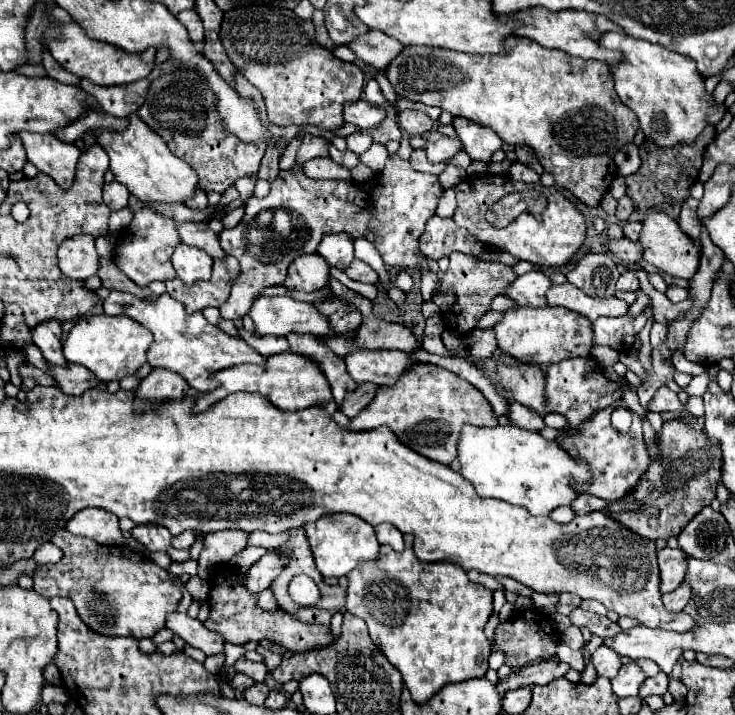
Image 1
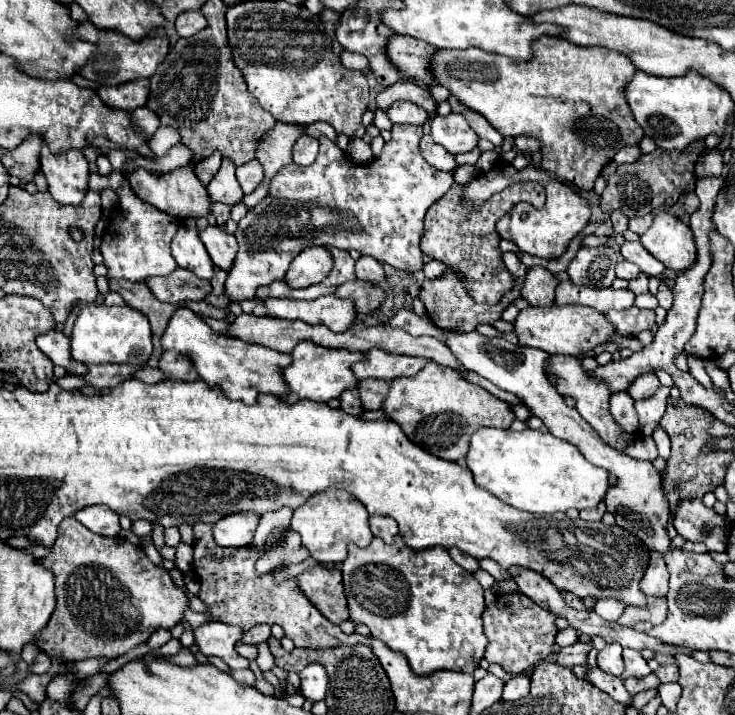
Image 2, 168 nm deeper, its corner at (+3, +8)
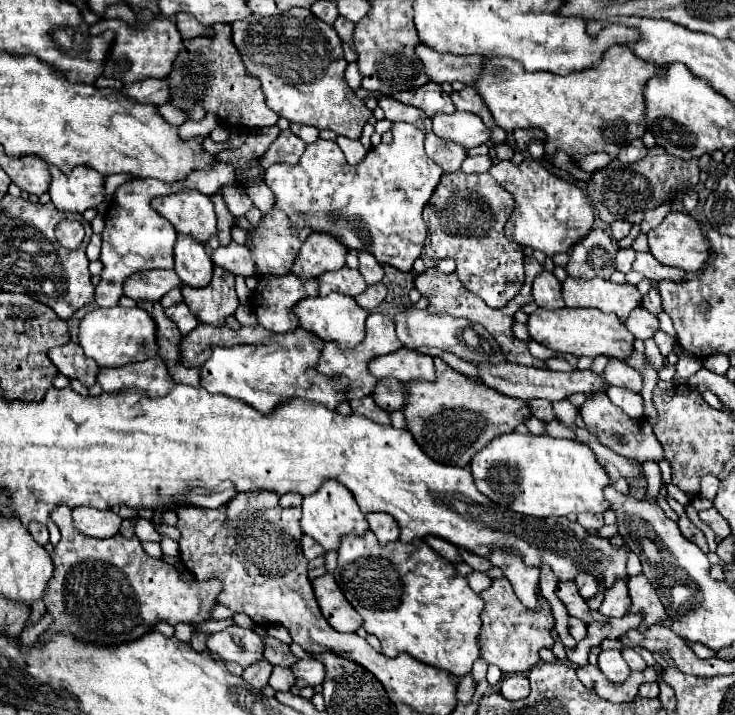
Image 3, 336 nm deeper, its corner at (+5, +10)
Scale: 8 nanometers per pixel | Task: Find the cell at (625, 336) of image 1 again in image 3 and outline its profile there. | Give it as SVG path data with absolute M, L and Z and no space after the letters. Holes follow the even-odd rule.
M642 305L630 313L630 317L624 321L624 325L636 339L648 339L660 329L658 317L654 313L650 313L648 309L644 309Z

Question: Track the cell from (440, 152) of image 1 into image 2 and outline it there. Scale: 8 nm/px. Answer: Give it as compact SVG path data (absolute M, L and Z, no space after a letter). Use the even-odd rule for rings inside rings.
M450 113L446 117L436 115L432 119L432 139L454 155L472 151L478 145L478 135L460 113Z

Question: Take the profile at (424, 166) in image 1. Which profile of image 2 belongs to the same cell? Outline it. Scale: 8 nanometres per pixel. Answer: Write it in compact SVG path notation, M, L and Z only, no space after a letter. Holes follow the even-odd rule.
M424 135L424 137L422 137L422 141L420 141L420 151L422 151L424 159L426 159L432 167L436 167L436 169L440 169L440 171L454 173L454 169L458 167L454 155L448 153L448 151L446 151L444 147L440 147L438 143L434 143L430 135Z

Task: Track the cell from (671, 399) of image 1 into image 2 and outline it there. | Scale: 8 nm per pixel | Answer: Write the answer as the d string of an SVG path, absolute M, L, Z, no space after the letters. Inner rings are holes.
M640 375L640 379L636 379L636 383L632 383L632 387L628 387L628 393L632 399L646 399L652 397L656 393L656 389L660 387L658 377L652 375Z

